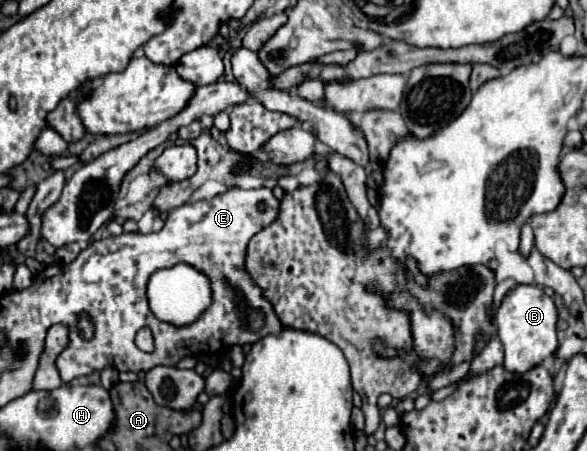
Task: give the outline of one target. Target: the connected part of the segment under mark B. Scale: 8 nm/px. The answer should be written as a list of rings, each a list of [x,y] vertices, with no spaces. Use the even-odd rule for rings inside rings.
[[[517,286],[511,290],[503,304],[499,306],[499,312],[495,316],[497,324],[497,338],[501,340],[505,348],[505,360],[503,366],[511,372],[525,374],[531,368],[539,366],[543,360],[551,358],[557,350],[557,308],[555,302],[543,292],[541,286]]]

